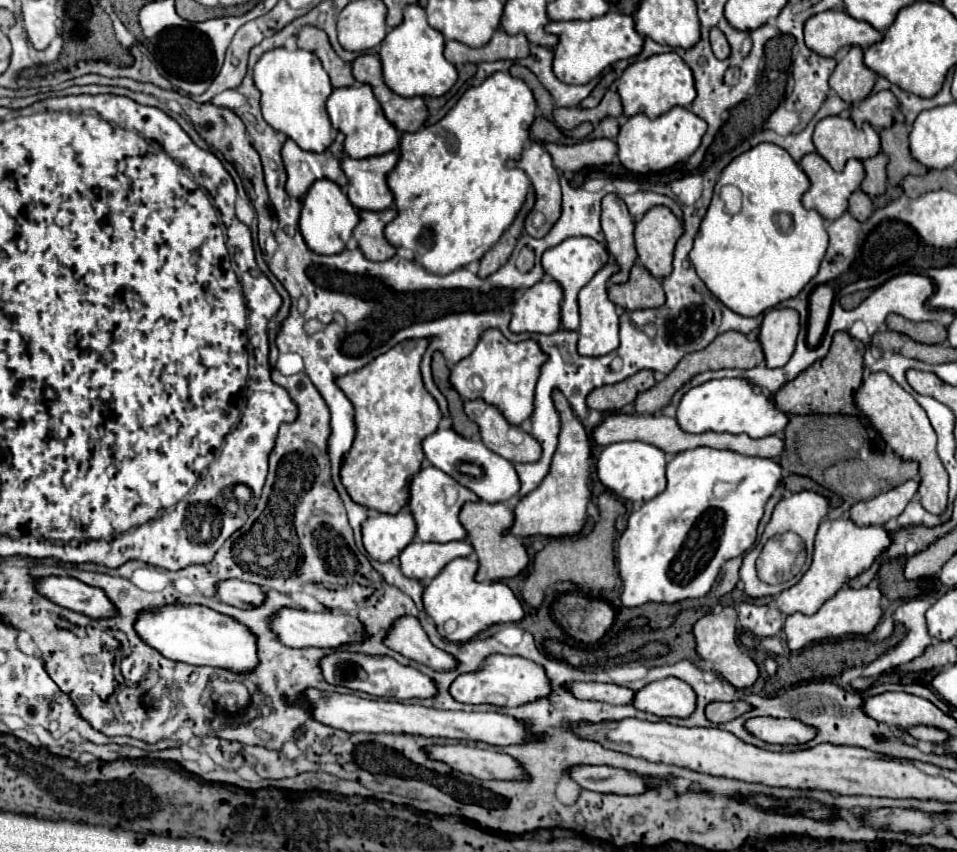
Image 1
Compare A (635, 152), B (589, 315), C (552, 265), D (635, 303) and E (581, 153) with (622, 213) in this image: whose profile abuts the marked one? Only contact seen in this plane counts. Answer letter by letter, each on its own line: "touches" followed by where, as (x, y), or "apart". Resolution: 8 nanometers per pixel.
A: apart
B: touches (617, 271)
C: touches (608, 251)
D: touches (627, 277)
E: apart

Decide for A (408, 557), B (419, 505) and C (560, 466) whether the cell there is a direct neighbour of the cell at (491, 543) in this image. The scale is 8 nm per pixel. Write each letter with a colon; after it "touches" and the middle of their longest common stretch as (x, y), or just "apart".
A: touches (471, 544)
B: touches (460, 520)
C: touches (512, 524)

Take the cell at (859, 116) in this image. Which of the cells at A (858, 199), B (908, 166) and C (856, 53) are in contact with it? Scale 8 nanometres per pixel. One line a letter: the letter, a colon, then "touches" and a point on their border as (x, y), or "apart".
A: apart
B: touches (888, 127)
C: touches (860, 101)

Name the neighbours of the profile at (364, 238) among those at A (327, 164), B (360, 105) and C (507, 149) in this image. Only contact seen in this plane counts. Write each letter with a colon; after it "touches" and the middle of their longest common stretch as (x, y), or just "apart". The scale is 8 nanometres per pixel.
A: apart
B: apart
C: touches (384, 228)

